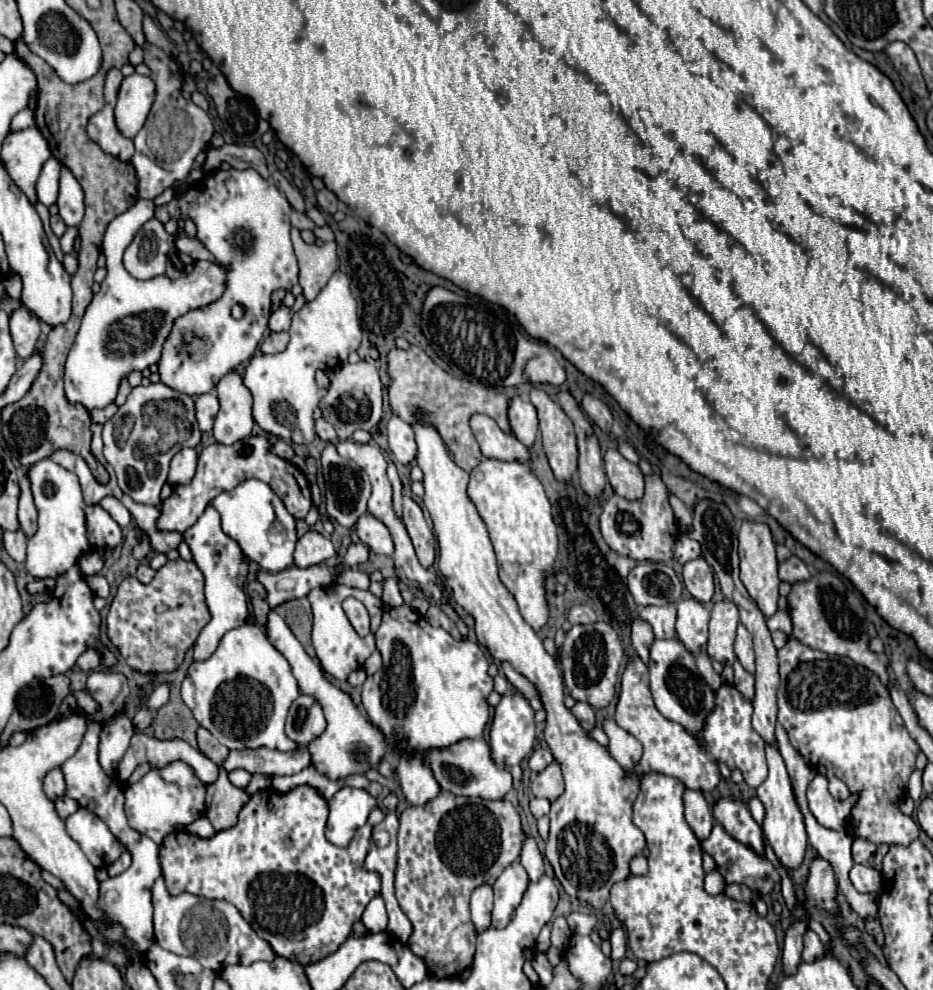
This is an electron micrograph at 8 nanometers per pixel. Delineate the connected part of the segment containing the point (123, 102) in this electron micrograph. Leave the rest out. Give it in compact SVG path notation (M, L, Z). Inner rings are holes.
M132 74L122 80L118 104L114 108L116 126L122 136L134 138L142 128L154 102L154 82L148 76Z

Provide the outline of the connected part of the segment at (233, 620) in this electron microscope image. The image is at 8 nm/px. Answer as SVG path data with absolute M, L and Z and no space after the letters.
M208 504L204 514L198 518L198 522L184 532L184 540L188 542L188 546L194 554L194 562L198 564L198 568L202 570L202 574L206 578L206 604L212 614L212 620L202 628L202 632L194 644L194 660L202 662L202 660L208 660L216 652L218 642L222 640L222 636L228 630L238 628L238 626L246 624L246 620L248 620L246 596L242 592L248 564L242 560L244 554L242 554L240 546L222 532L220 514L216 512L216 508L212 504Z

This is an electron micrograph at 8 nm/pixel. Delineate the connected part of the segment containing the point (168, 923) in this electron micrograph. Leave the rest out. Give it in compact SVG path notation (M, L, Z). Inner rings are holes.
M160 878L152 888L152 902L154 902L154 932L156 942L178 956L192 956L204 968L214 972L222 972L222 968L230 964L252 964L256 960L272 960L276 954L272 952L270 944L252 930L252 926L242 918L236 906L226 900L206 900L194 896L190 892L182 892L178 896L170 896L166 888L160 886ZM204 904L208 910L194 910L194 906Z

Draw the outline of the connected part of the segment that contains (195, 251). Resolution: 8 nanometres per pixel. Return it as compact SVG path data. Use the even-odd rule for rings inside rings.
M184 232L176 234L176 248L190 254L194 260L214 260L198 238L188 238Z

